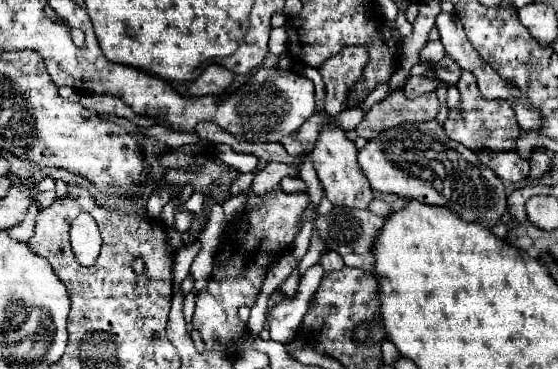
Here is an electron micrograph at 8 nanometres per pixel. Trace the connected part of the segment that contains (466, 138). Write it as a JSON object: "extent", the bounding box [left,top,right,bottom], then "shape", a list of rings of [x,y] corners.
{"extent":[445,70,521,150],"shape":[[[469,70],[461,72],[457,82],[461,92],[461,110],[451,110],[449,120],[445,122],[445,132],[451,140],[461,142],[469,150],[489,148],[489,150],[515,150],[513,138],[519,136],[521,128],[515,120],[515,110],[509,100],[483,100],[477,90],[477,80]]]}

